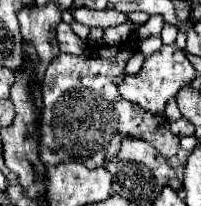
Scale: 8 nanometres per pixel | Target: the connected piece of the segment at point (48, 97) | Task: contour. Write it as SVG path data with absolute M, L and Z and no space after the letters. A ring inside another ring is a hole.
M136 43L124 47L94 47L82 55L60 53L50 63L44 77L42 97L42 139L40 161L44 167L66 161L76 161L88 169L104 167L118 155L122 135L138 137L150 143L162 157L172 157L180 149L180 139L172 135L168 119L152 117L142 107L124 101L118 93L118 83L124 77L124 65L134 53ZM126 119L126 127L122 125Z

